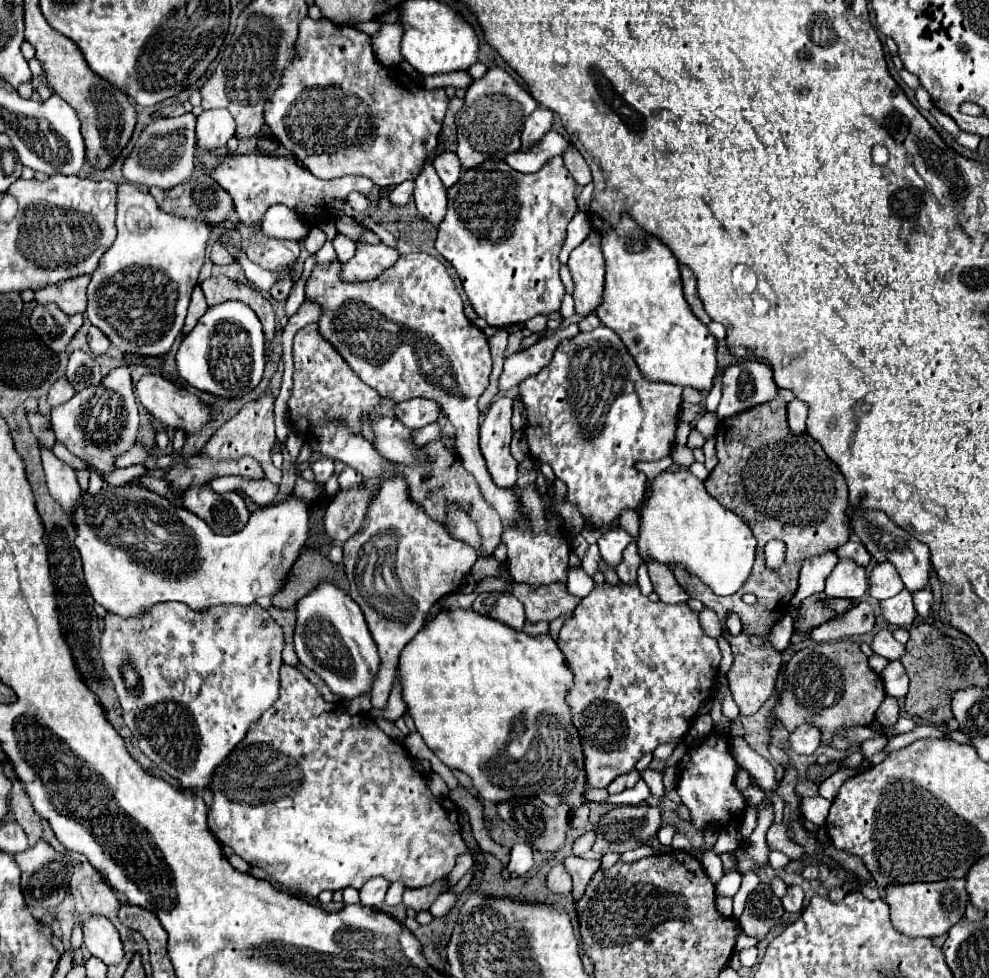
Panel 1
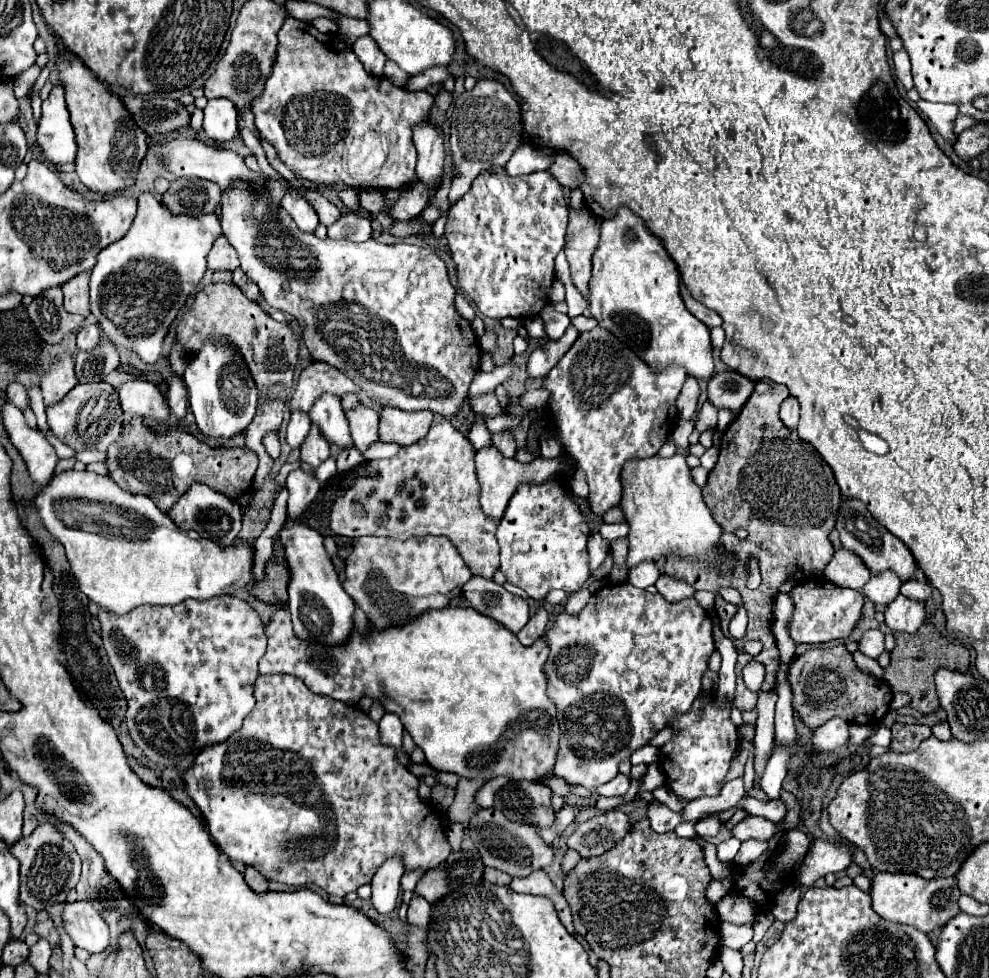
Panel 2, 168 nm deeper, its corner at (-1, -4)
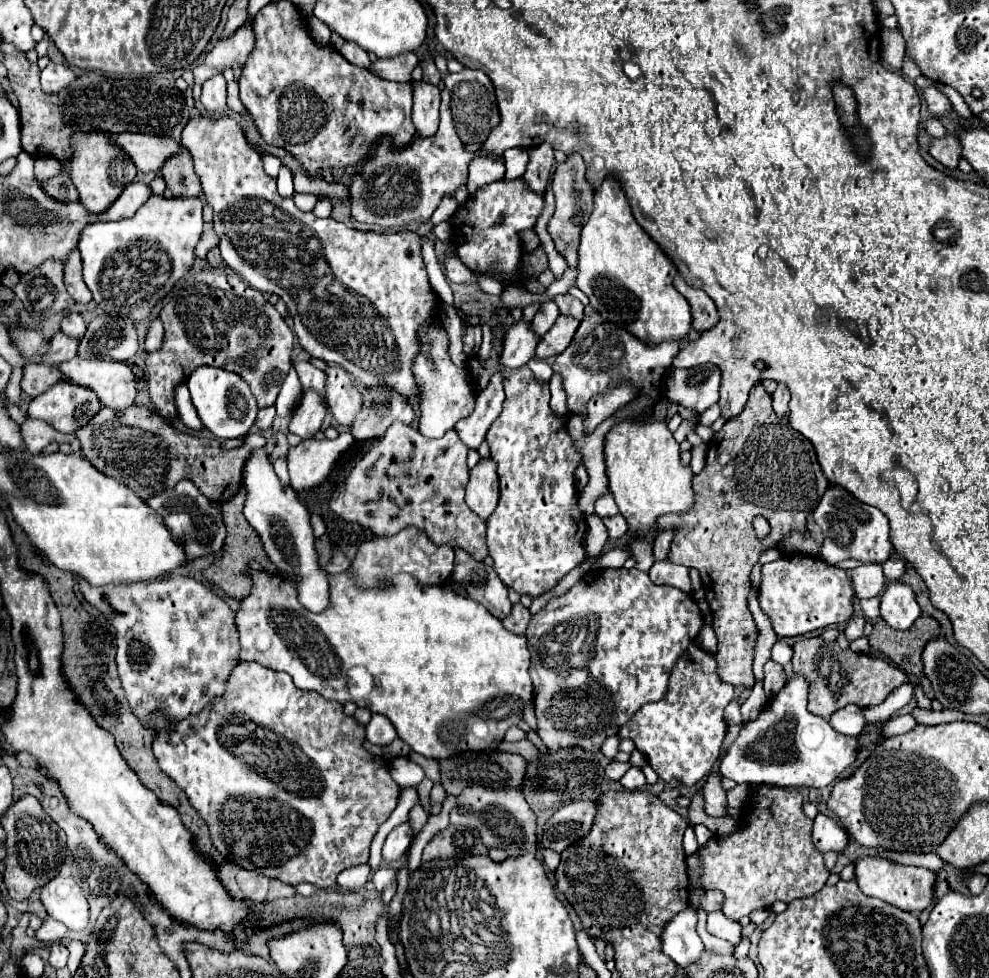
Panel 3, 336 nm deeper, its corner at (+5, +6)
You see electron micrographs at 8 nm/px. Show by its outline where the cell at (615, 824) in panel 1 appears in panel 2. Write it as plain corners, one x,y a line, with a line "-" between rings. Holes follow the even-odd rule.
609,810
579,824
575,832
567,838
567,846
571,850
577,850
581,858
601,856
603,852
613,848
617,840
621,840
627,834
629,826
631,822
627,814
619,810

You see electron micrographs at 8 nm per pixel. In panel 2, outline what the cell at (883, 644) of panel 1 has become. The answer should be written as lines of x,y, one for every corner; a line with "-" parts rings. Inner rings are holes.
865,630
859,640
859,650
869,658
877,658
885,650
883,634
879,630

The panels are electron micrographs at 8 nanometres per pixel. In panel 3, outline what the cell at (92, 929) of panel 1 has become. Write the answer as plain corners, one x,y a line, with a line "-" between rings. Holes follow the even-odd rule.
57,876
41,890
41,902
51,918
81,932
89,924
89,904
73,878

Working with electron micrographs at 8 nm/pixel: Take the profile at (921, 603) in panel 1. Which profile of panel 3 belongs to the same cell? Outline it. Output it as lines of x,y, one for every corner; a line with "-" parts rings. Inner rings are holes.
893,554
887,562
883,562
883,572
887,580
901,580
901,576
905,574
905,560

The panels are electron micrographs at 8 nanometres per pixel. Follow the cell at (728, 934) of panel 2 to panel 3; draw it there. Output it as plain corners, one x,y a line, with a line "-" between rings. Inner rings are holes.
755,786
751,800
743,808
743,812
751,812
749,822
735,834
713,836
705,846
699,848
705,868
701,884
707,890
721,890
725,894
723,914
727,918
739,922
743,916
749,916
757,908
769,908
775,900
791,902
795,898
803,898
813,892
819,892
825,886
829,878
829,870
823,864
821,852
815,850
811,844
813,820
805,818
801,806
803,806
803,798
797,790
787,790
777,786

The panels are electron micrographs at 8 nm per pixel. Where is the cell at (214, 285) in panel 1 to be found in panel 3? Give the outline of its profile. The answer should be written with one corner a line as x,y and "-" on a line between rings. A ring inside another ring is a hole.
207,268
197,274
187,274
177,282
177,286
167,294
165,306
161,310
161,320
165,324
165,338
159,352
147,354
147,386
155,410
167,418
177,414
173,402
173,388
183,382
197,366
221,366
225,370
237,372
249,386
257,400
259,408
273,406
279,394
279,388
291,370
291,352
293,352
293,332
285,324
285,318
267,302
267,298
255,288
247,286
235,272
231,270
215,270

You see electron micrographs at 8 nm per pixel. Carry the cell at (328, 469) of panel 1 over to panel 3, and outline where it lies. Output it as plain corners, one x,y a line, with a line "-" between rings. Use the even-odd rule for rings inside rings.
305,392
289,422
289,432
301,436
301,440
315,438
315,434
321,430
325,412
327,412
325,402
321,398
317,398
317,394

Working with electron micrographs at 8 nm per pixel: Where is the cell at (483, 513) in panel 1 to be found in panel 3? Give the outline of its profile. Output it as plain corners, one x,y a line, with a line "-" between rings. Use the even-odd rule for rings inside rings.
393,422
393,426
389,426
389,430
387,430
387,434
375,444
375,448
371,452
367,452
357,462
357,466
351,470
347,480
335,490
335,494
329,500
329,508
339,518
343,518
347,522
357,522
357,524
369,528
377,536
393,536
407,526
417,526
419,530
427,530
427,534
433,542
461,548
471,558
483,562
489,556
487,526
465,502
465,486
469,480
467,450
469,448
463,444
457,430
449,430
441,438
427,438
427,436
419,434
419,430
415,426
405,426
401,422

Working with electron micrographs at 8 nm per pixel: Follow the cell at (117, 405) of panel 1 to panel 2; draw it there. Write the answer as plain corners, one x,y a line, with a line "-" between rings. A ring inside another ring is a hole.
77,384
61,402
47,408
47,422
53,434
73,450
95,448
105,452
121,434
123,410
119,404
119,396
111,384

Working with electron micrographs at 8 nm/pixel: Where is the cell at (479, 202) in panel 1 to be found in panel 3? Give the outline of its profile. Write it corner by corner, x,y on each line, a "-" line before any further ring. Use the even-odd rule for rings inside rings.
515,178
515,180
497,180
491,182
487,186
481,186
475,194
469,194
467,200
459,206
459,210
453,214
453,228
457,234
461,234
461,242
457,244
457,256
461,258
461,262
465,266
469,266
471,270
477,270
481,274
487,274
491,278
495,278
499,284
509,286
509,284
517,284
523,280
523,272
521,272
521,262
523,262
523,254
525,254
525,246
519,238
519,232
523,230
531,230
535,228
541,212
545,208
545,196
537,194
533,190
529,190
529,186
525,184
523,178

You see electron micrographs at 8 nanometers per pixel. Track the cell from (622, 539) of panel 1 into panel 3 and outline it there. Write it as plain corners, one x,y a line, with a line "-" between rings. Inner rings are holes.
605,494
605,496
601,496
601,498
595,502
595,514
597,514
599,518
611,518
611,516
619,514
617,504
615,504
615,500
613,500
611,494

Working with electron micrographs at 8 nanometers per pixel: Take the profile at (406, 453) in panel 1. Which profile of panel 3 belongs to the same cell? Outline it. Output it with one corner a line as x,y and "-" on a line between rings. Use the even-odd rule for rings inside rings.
327,368
327,406
339,426
349,428
363,408
361,392
355,388
347,370

